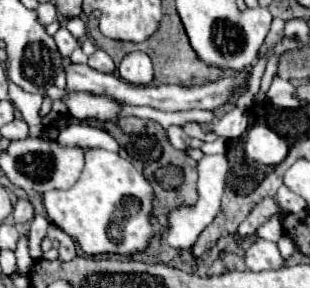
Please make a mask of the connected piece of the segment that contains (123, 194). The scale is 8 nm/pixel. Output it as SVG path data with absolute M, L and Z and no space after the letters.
M88 149L86 165L74 187L68 191L44 193L44 207L52 223L78 241L84 253L122 253L144 251L152 239L150 207L154 191L144 179L144 164L129 156L106 149Z

